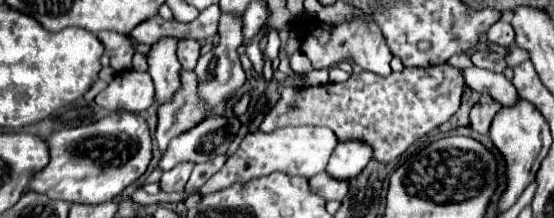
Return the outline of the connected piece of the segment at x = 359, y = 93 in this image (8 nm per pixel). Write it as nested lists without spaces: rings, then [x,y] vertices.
[[[441,63],[433,67],[405,67],[399,73],[391,73],[389,77],[377,77],[375,73],[365,73],[365,71],[355,71],[347,81],[343,83],[327,83],[327,85],[317,85],[317,87],[305,87],[305,89],[283,89],[279,95],[279,101],[265,113],[261,129],[263,131],[273,131],[277,127],[287,127],[287,125],[319,125],[319,127],[329,127],[337,135],[337,139],[343,141],[361,141],[367,143],[373,149],[373,159],[379,163],[389,163],[403,155],[403,151],[429,133],[431,129],[439,127],[441,123],[449,121],[451,115],[461,105],[461,95],[463,95],[465,81],[461,77],[461,71]]]

